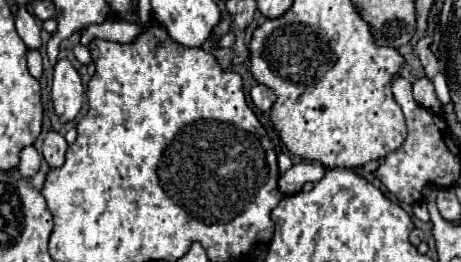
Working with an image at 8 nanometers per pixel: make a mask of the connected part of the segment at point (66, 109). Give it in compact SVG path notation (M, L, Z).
M60 59L54 67L52 79L52 103L56 117L62 123L76 119L84 105L85 89L82 87L78 71L68 59Z

